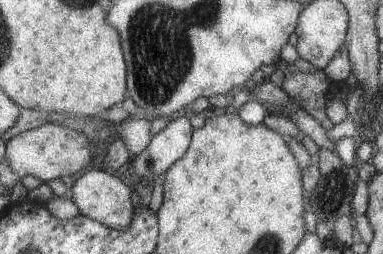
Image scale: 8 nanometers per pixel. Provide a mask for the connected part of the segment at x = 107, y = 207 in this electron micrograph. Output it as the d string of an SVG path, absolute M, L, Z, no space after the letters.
M101 166L84 173L68 192L70 199L77 205L80 214L88 218L100 221L114 229L128 228L128 224L134 218L134 198L133 188L128 188L118 176Z

